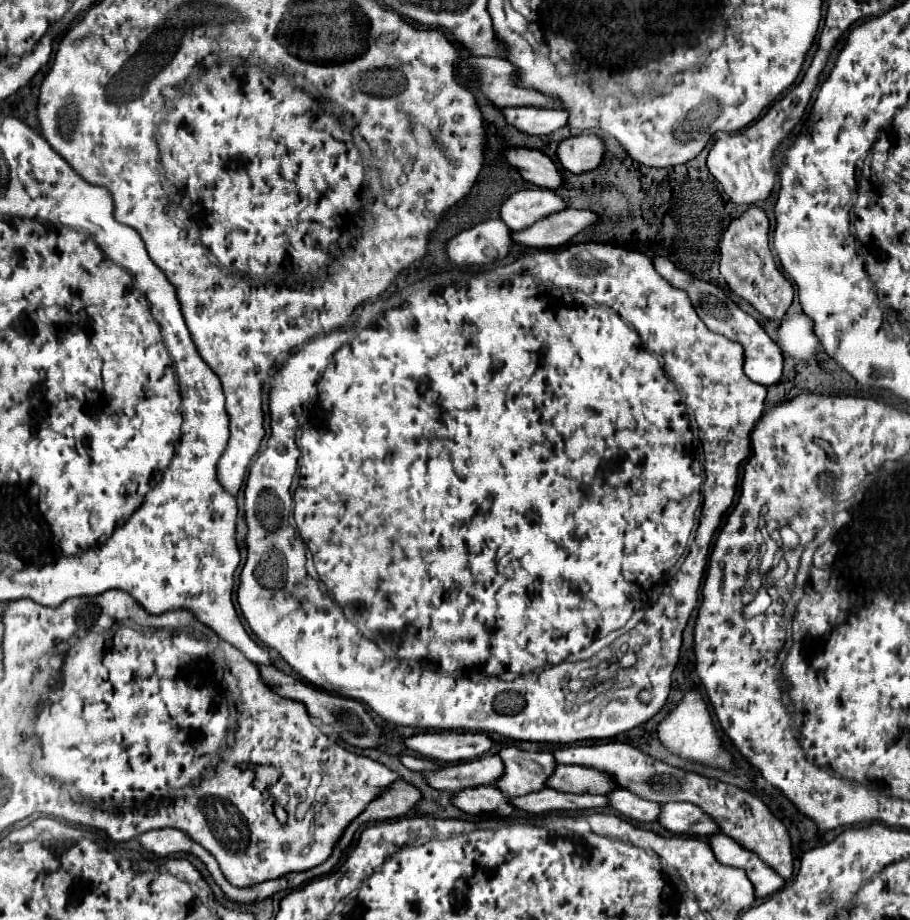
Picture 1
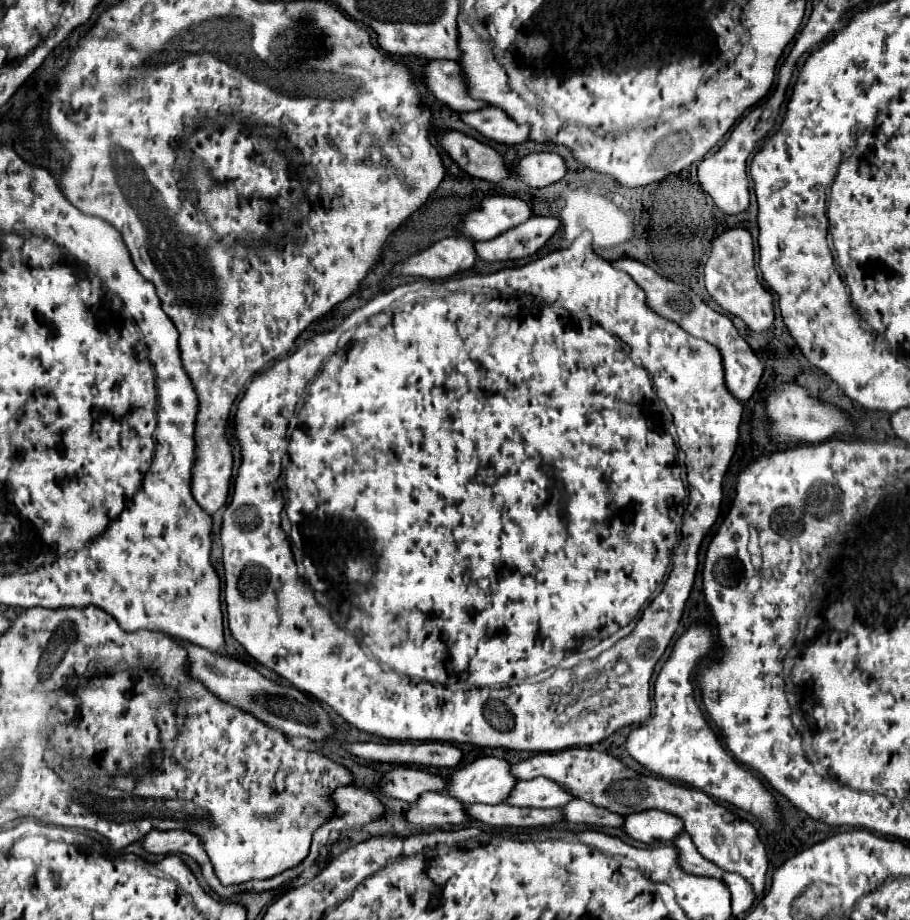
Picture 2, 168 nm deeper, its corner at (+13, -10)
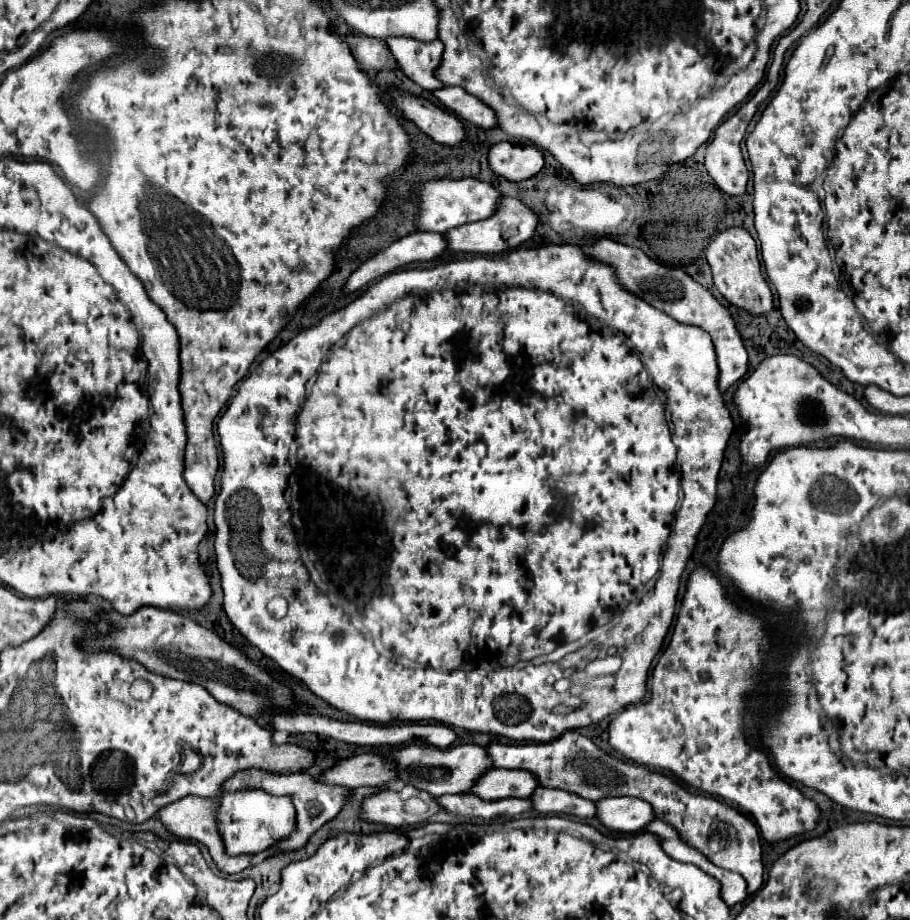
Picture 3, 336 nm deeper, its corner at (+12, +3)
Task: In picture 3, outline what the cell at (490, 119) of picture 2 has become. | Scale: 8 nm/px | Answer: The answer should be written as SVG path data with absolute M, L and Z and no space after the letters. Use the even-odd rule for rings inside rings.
M448 86L442 90L434 90L432 92L452 114L456 114L458 118L476 124L480 128L498 128L498 118L494 116L494 110L484 104L482 100L478 100L476 96L468 94L464 88L456 88L456 86Z

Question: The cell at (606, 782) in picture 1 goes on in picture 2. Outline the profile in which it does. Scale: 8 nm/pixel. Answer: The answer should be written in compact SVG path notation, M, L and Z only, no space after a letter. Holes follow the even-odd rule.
M543 777L533 781L517 781L509 797L503 801L513 807L539 807L539 809L559 809L565 801L571 801L567 793L561 793L553 781L543 781Z

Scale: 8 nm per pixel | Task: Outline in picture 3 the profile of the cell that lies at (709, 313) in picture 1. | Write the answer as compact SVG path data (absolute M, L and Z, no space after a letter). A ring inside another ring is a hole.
M602 238L592 246L582 246L582 250L590 258L596 258L600 262L614 266L620 284L624 288L628 288L630 292L634 292L636 296L640 296L642 300L646 300L648 304L652 304L654 308L666 312L668 316L672 316L674 320L678 320L682 324L700 326L702 330L706 330L712 336L716 356L718 356L718 368L720 368L718 384L720 384L722 392L744 378L744 374L748 372L748 352L744 348L740 332L736 330L734 318L730 316L726 306L722 306L704 286L700 286L694 278L690 278L682 268L664 266L664 264L652 260L650 256L646 256L640 248L632 248L632 246L614 242L610 238Z

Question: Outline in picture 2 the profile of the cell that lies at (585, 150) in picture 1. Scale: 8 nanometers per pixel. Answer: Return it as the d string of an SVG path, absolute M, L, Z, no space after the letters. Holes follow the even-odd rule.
M529 153L515 163L515 173L529 187L547 187L565 175L565 163L557 153Z

